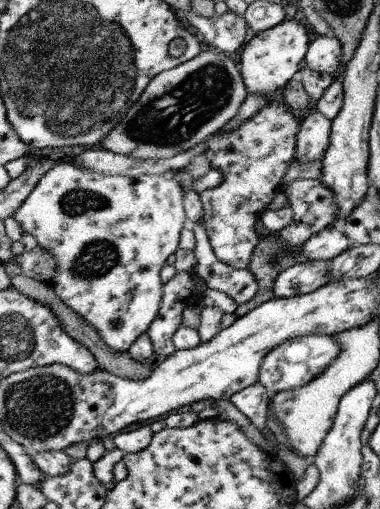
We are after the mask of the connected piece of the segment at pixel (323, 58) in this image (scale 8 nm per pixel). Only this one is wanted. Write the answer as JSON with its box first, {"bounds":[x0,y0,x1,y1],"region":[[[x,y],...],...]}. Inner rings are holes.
{"bounds":[304,35,342,75],"region":[[[319,35],[308,45],[304,64],[316,72],[331,75],[340,66],[342,53],[338,37]]]}

